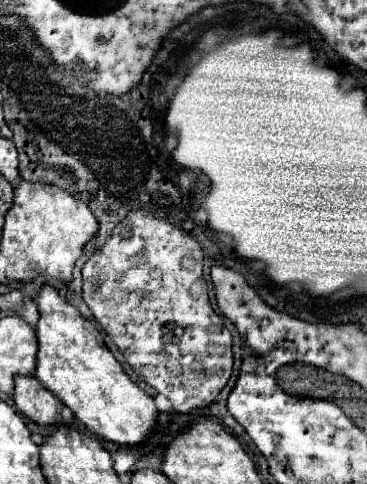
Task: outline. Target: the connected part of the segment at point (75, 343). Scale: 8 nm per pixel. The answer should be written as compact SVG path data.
M43 286L37 298L41 318L37 322L37 380L55 394L75 418L95 436L119 446L141 446L157 426L153 398L149 398L121 368L111 350L105 346L101 332L85 320L55 288Z

